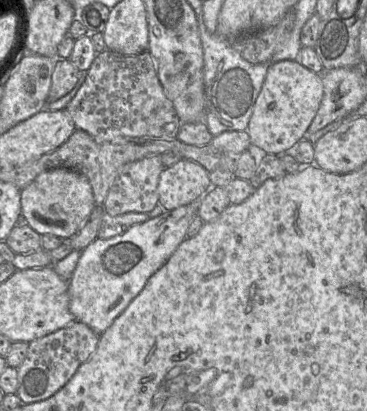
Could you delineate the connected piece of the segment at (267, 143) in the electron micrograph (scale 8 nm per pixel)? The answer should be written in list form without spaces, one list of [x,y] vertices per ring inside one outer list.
[[[283,60],[268,68],[255,101],[247,133],[252,147],[260,153],[281,155],[304,135],[314,119],[324,94],[322,77],[296,60]]]

